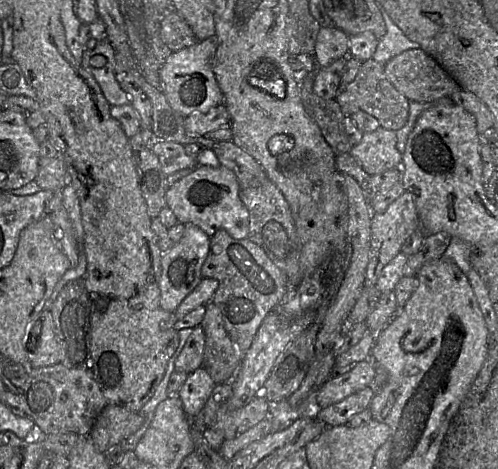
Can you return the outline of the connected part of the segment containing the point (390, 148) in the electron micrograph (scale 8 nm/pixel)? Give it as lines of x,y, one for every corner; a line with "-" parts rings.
380,127
373,132
363,133
348,154
370,176
396,169
402,162
402,154
395,145
395,132

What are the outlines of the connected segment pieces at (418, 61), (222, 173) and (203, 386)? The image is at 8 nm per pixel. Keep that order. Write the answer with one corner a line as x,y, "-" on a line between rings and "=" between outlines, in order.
409,49
392,57
384,64
384,73
394,90
407,103
428,103
450,97
457,84
444,69
421,49
=
196,166
187,176
167,189
166,206
181,224
193,224
208,237
216,231
225,230
235,240
248,237
249,214
239,198
240,186
233,171
218,166
=
204,368
189,374
178,393
188,416
196,416
203,410
216,384

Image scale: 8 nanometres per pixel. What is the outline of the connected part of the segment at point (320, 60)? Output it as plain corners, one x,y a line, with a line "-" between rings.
320,27
313,52
316,69
329,66
334,61
349,55
348,35
342,30

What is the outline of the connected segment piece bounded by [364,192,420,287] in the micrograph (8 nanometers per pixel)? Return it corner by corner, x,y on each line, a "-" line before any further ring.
407,192
392,202
383,213
373,215
370,223
370,248
365,269
364,287
374,287
382,269
401,252
408,237
417,230
420,230
420,223
412,197

